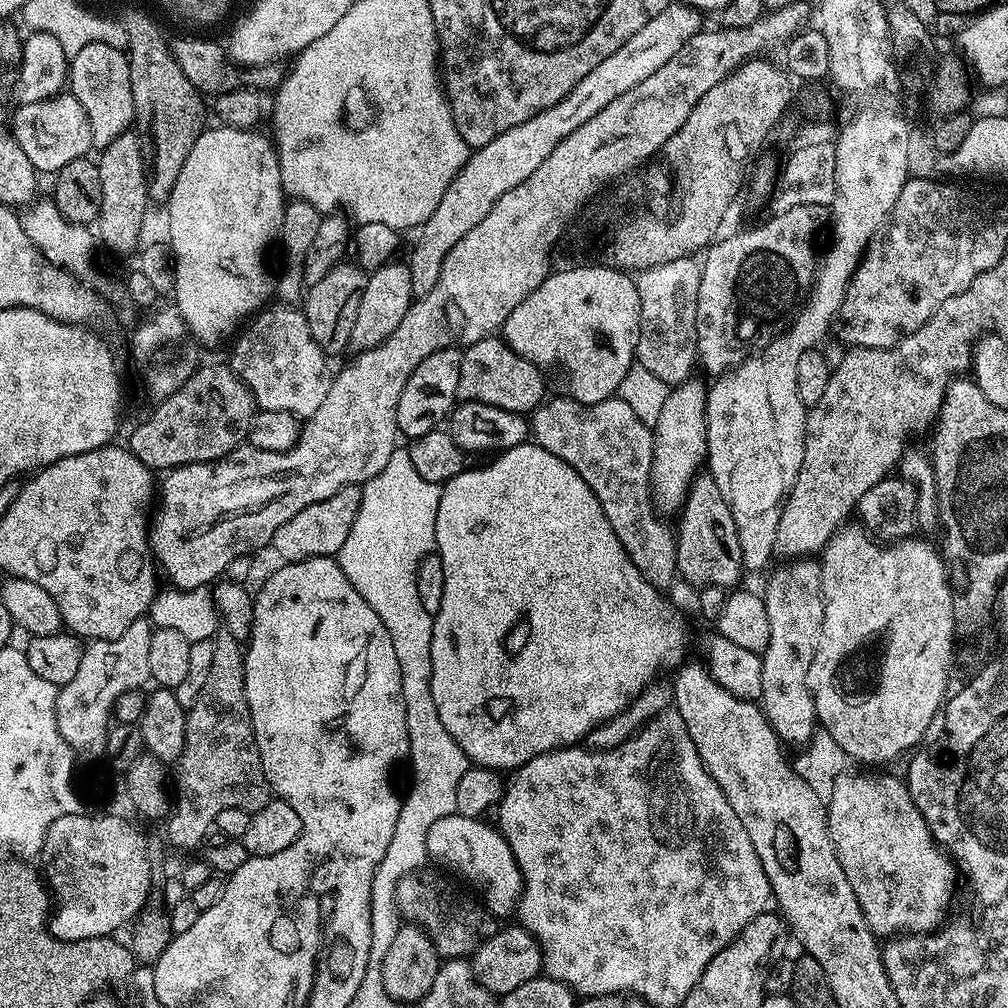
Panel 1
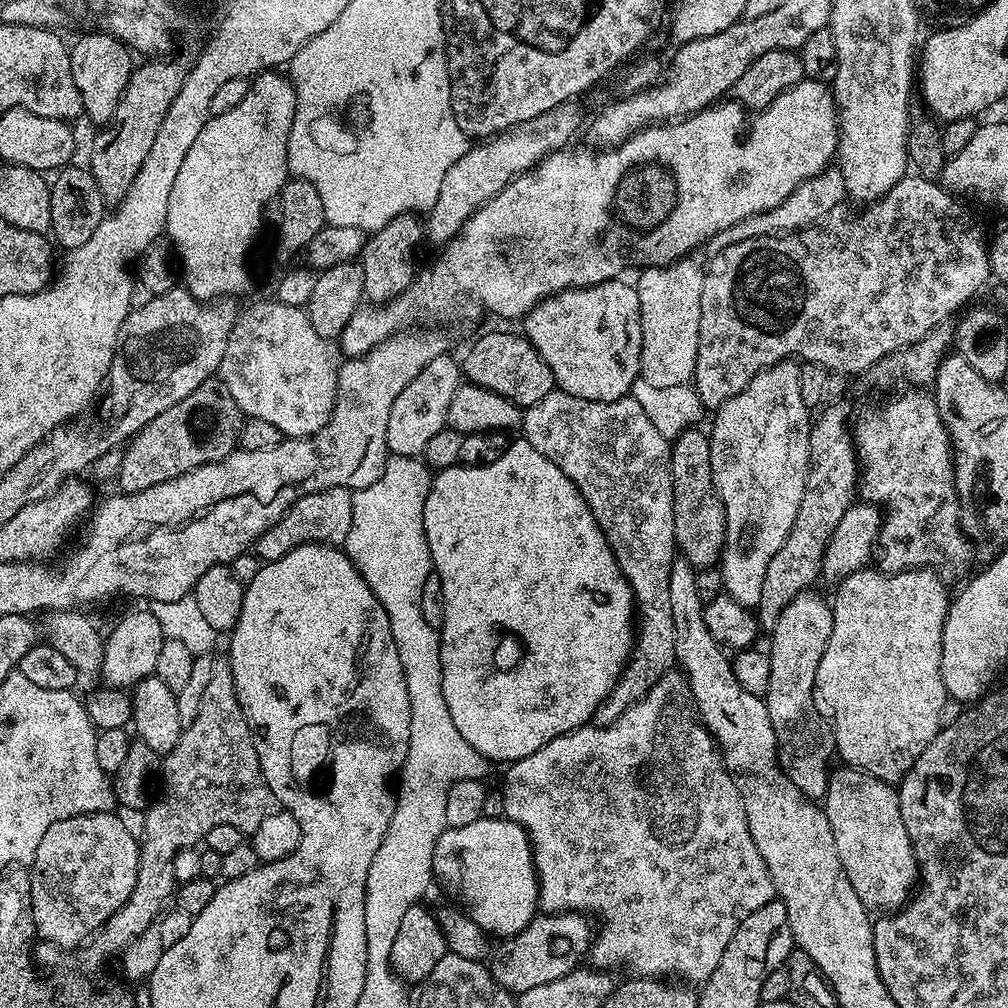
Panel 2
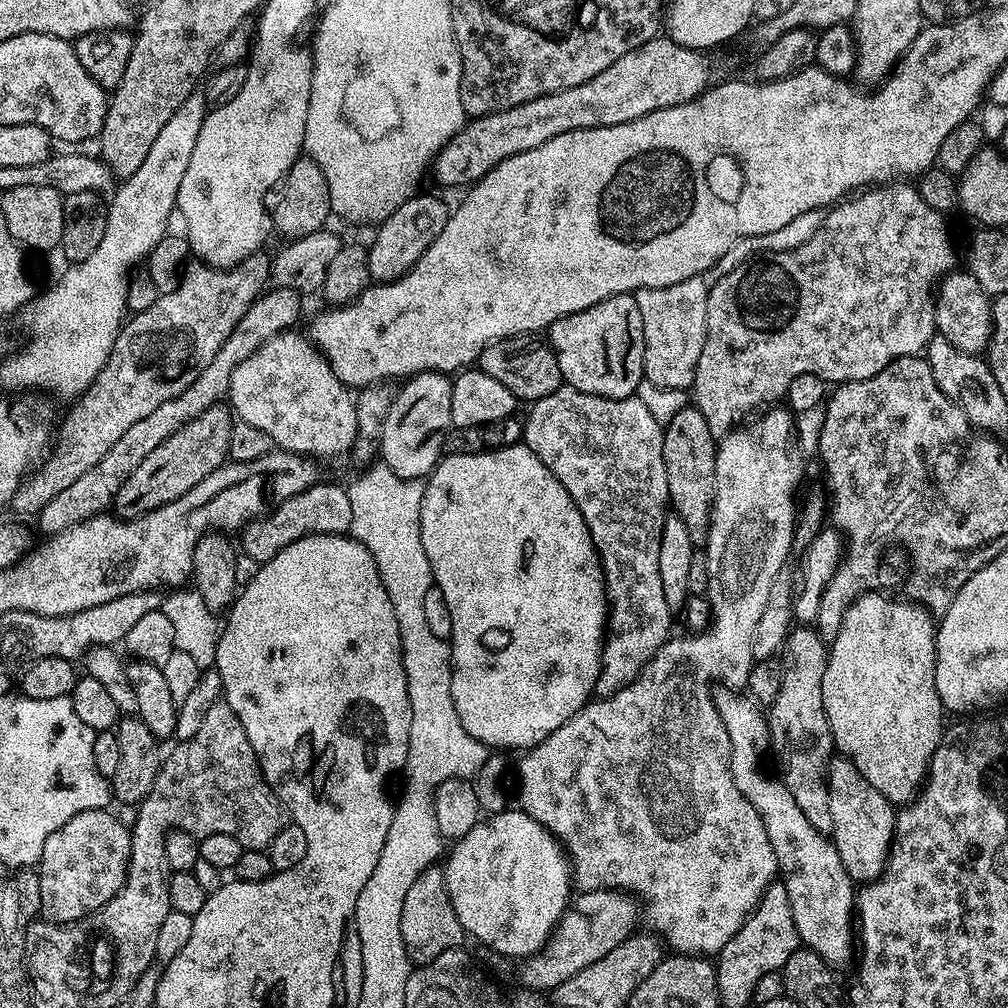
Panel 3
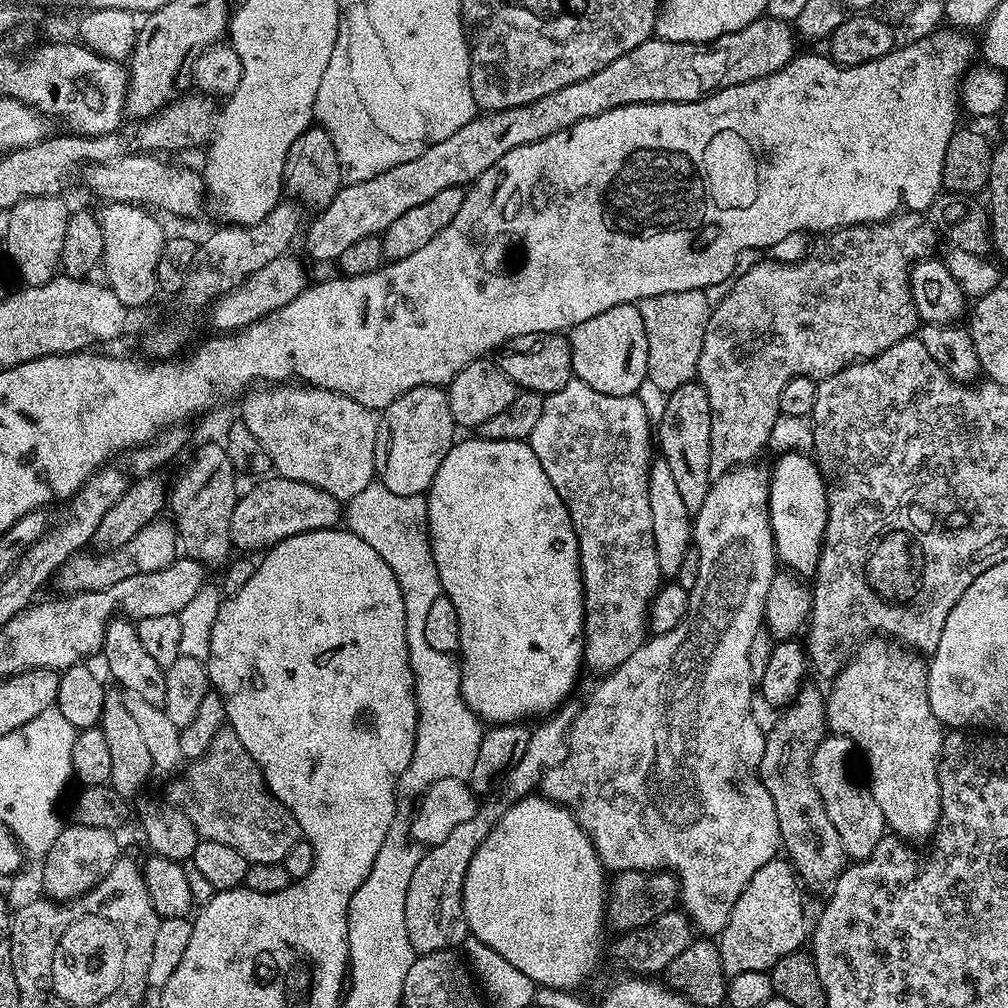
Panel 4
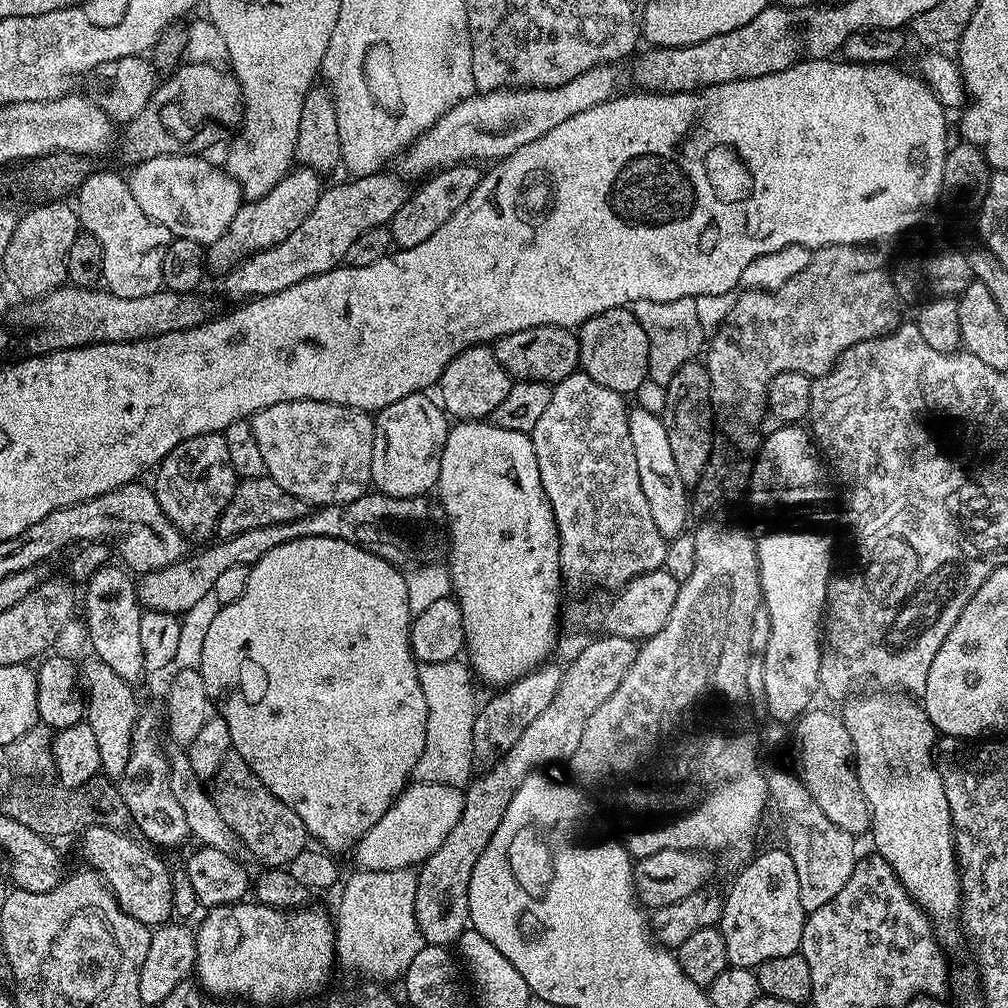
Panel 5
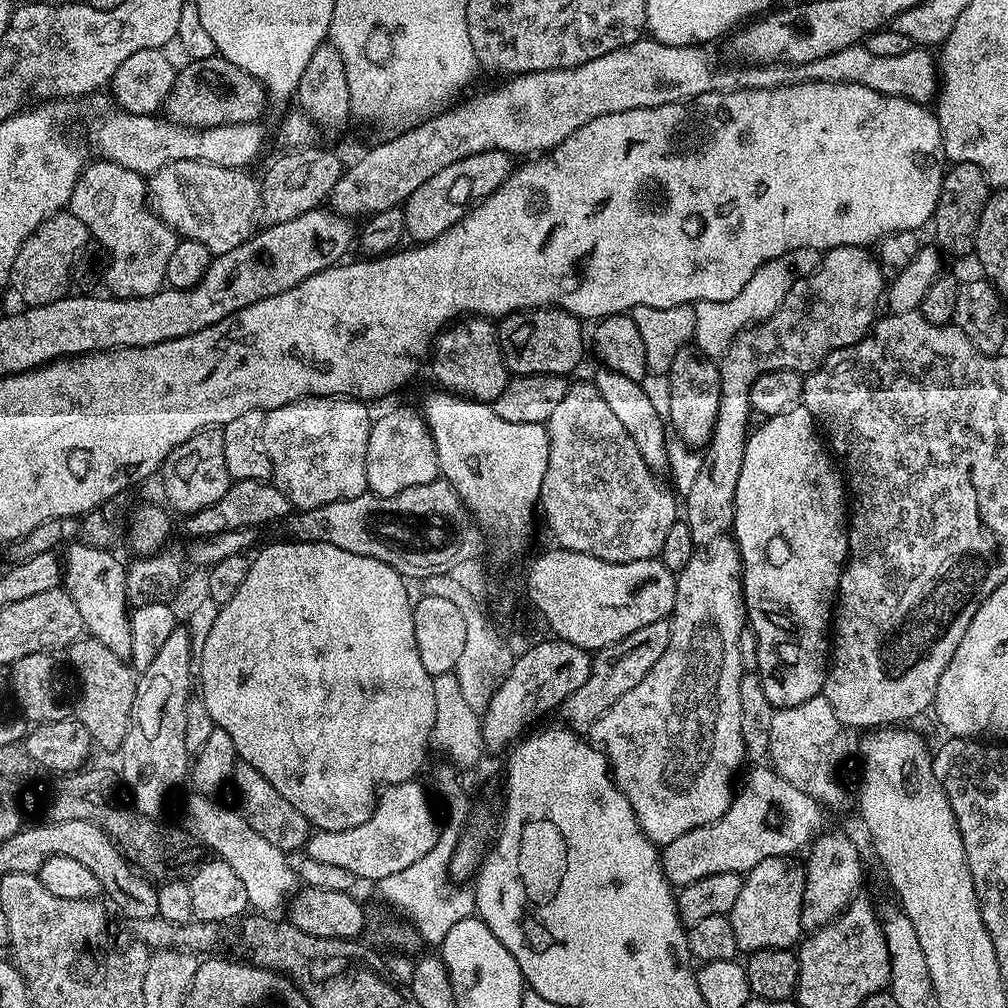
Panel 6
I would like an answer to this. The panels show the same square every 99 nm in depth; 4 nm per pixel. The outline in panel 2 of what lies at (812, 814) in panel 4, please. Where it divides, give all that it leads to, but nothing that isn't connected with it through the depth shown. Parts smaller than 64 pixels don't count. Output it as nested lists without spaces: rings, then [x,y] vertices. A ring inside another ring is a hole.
[[[809,590],[798,594],[789,604],[782,610],[782,614],[778,618],[778,622],[770,630],[772,636],[772,645],[766,648],[768,657],[770,658],[770,686],[768,692],[762,697],[765,704],[770,710],[770,722],[774,726],[774,734],[776,735],[776,757],[780,759],[780,769],[790,778],[790,782],[794,782],[794,786],[798,786],[798,790],[802,790],[802,794],[807,796],[809,800],[817,802],[823,801],[824,795],[828,793],[828,777],[830,775],[830,767],[828,763],[834,760],[834,749],[836,739],[832,737],[832,727],[827,720],[822,718],[822,714],[818,714],[818,710],[814,706],[814,674],[818,674],[818,662],[822,662],[822,654],[826,650],[826,646],[830,642],[830,634],[832,633],[832,610],[820,596],[815,596],[815,591]]]

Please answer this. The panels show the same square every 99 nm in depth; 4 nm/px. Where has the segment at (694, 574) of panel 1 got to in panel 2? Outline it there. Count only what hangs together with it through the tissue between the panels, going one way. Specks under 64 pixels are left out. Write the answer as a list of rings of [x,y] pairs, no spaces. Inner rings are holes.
[[[699,427],[688,428],[671,441],[672,485],[674,486],[674,538],[679,555],[685,556],[693,568],[711,568],[724,551],[726,514],[716,492],[710,466],[709,433]]]

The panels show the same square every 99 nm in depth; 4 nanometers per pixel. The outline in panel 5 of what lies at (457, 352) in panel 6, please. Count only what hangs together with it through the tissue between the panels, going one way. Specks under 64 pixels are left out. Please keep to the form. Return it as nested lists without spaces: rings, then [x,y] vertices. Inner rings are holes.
[[[475,344],[473,348],[462,350],[462,354],[455,356],[450,366],[442,370],[438,400],[449,417],[457,421],[484,420],[491,417],[493,410],[502,402],[502,398],[506,398],[513,382],[508,371],[498,362],[493,349],[483,344]]]

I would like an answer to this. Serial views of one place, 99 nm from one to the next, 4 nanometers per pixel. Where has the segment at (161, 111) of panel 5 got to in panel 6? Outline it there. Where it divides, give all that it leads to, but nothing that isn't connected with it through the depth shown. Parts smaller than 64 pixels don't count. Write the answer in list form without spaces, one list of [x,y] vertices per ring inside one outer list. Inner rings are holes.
[[[219,54],[210,58],[202,58],[185,63],[185,68],[181,67],[176,74],[176,81],[170,90],[167,102],[164,103],[163,111],[166,113],[167,119],[174,124],[181,124],[187,128],[209,128],[210,126],[226,126],[227,124],[255,124],[261,119],[260,115],[270,107],[268,91],[264,89],[264,83],[258,78],[254,78],[254,74],[246,74],[246,70],[242,70],[242,66],[234,66],[234,62],[230,62],[225,56]]]

